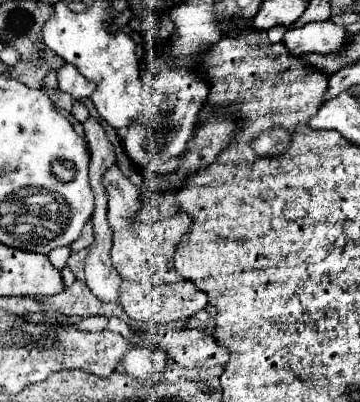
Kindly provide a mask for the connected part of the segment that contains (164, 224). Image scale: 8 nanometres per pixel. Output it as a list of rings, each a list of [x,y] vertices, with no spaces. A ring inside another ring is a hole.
[[[114,163],[110,171],[104,173],[102,185],[108,197],[108,223],[114,231],[112,245],[112,265],[122,277],[120,305],[128,317],[142,323],[170,323],[178,319],[188,319],[208,305],[206,293],[198,291],[192,281],[182,279],[174,271],[174,251],[180,239],[190,231],[192,219],[186,213],[176,213],[154,225],[132,225],[132,217],[141,208],[141,188],[120,171]]]

